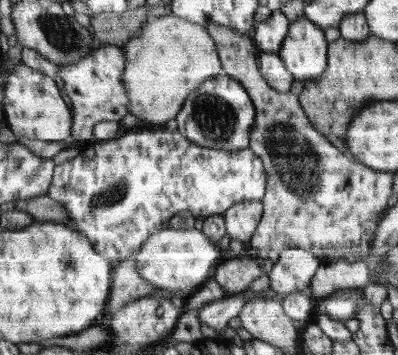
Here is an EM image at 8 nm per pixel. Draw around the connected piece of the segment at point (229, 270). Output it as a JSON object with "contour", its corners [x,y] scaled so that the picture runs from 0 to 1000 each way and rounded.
{"contour":[[[618,721],[601,730],[565,732],[543,763],[543,789],[568,814],[575,837],[626,823],[628,800],[666,775],[661,749],[643,721]]]}

